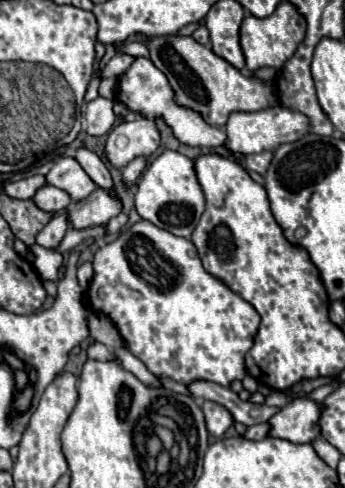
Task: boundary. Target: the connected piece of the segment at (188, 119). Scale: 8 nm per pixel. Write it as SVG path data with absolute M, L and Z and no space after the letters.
M136 57L134 63L130 65L130 69L118 79L118 85L116 85L116 101L124 103L130 111L140 113L148 119L162 117L164 123L172 129L174 137L180 143L190 145L190 147L202 147L202 149L224 145L224 129L208 125L198 111L194 111L190 107L184 107L184 105L178 105L174 97L176 97L176 93L170 87L166 75L162 71L158 71L152 65L152 61L146 59L146 57Z

